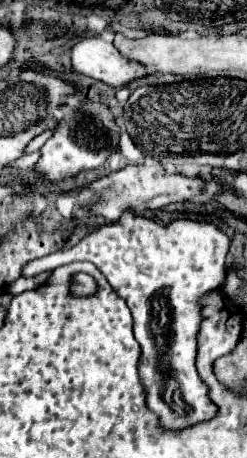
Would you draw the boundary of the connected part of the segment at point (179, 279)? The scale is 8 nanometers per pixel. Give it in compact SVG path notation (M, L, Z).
M126 211L120 221L88 233L76 247L68 251L56 251L56 253L50 253L46 257L40 257L28 263L22 269L22 277L34 277L38 273L44 273L48 269L52 271L72 261L94 263L132 311L134 337L142 349L138 371L140 371L142 387L146 391L148 409L158 415L160 427L180 433L198 423L210 421L218 415L218 407L210 399L210 389L196 371L196 355L198 355L196 349L198 349L198 333L200 333L200 323L202 323L200 301L208 291L214 291L222 285L226 277L224 257L226 257L228 247L230 247L230 239L222 231L218 231L214 225L190 221L190 219L178 219L178 221L172 221L168 227L164 227L152 219Z

